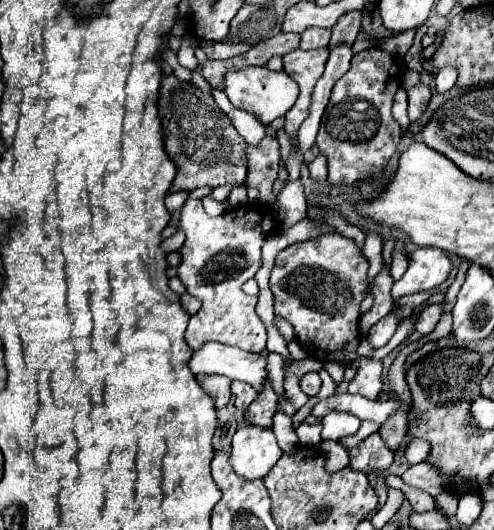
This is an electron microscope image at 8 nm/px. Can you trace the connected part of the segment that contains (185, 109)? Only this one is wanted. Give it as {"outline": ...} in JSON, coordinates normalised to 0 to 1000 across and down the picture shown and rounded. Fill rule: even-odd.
{"outline":[[[334,140],[322,170],[322,219],[330,226],[330,253],[334,253],[334,283],[342,298],[358,313],[358,332],[342,355],[350,362],[391,362],[395,355],[411,351],[451,351],[451,347],[492,347],[500,336],[500,268],[476,245],[460,215],[435,196],[431,181],[403,170],[387,155],[366,155],[354,140]]]}

